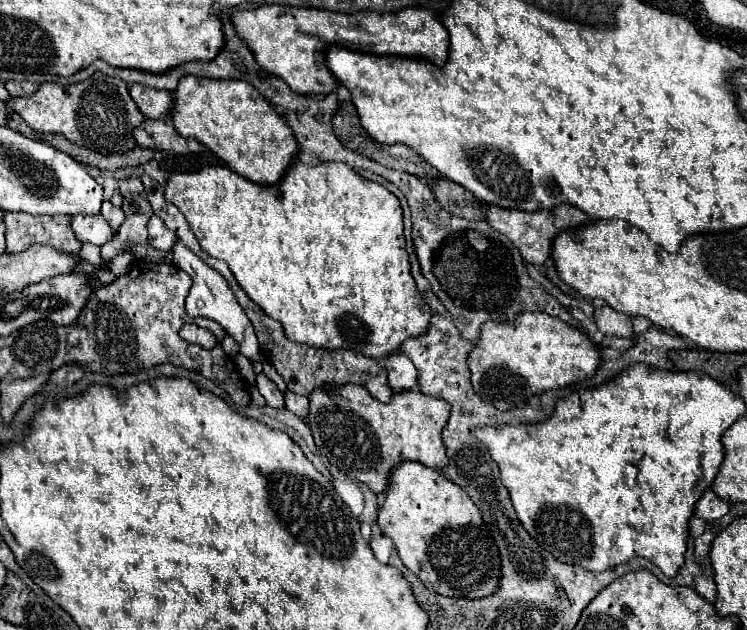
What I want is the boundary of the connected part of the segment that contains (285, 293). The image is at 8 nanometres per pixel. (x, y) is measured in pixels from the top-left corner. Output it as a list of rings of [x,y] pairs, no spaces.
[[[299,159],[291,161],[291,165],[287,167],[285,175],[281,181],[273,183],[271,187],[267,185],[259,185],[259,183],[251,183],[243,177],[239,177],[237,173],[229,171],[227,167],[213,167],[207,165],[195,173],[173,173],[167,183],[165,183],[165,199],[171,201],[187,219],[191,231],[195,233],[201,249],[205,253],[209,253],[215,259],[223,259],[229,269],[233,271],[237,283],[241,285],[241,289],[273,319],[277,319],[283,329],[285,335],[295,341],[295,343],[305,343],[311,347],[323,347],[323,349],[353,349],[357,353],[363,353],[367,357],[373,359],[381,359],[393,351],[399,349],[399,345],[409,339],[409,337],[419,337],[427,331],[429,327],[429,307],[427,303],[421,299],[417,287],[415,287],[415,279],[411,277],[411,267],[409,267],[409,257],[405,251],[405,237],[403,237],[403,211],[399,205],[399,199],[385,189],[379,183],[373,183],[365,177],[361,177],[359,173],[355,173],[353,169],[349,169],[345,163],[315,163],[315,165],[305,165]]]

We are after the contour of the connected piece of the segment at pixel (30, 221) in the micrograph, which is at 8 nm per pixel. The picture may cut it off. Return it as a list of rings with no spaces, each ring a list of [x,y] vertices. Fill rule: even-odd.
[[[15,213],[15,221],[5,221],[7,253],[21,253],[29,245],[51,245],[57,251],[75,255],[81,251],[81,241],[71,229],[69,215],[33,217],[27,213]]]

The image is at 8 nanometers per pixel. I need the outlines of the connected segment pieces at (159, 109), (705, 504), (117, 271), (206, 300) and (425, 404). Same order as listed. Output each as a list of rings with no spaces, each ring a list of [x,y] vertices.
[[[131,85],[129,93],[137,103],[139,111],[147,119],[167,119],[167,113],[173,105],[173,97],[169,91],[159,91],[143,85]]]
[[[707,489],[703,493],[703,497],[697,501],[695,505],[695,515],[703,517],[705,521],[715,521],[721,519],[725,513],[729,511],[729,503],[723,501],[721,497],[717,497],[711,489]]]
[[[124,251],[124,253],[120,253],[113,259],[113,262],[109,264],[109,269],[115,274],[115,275],[121,275],[123,273],[126,273],[132,264],[134,258],[131,256],[130,253]]]
[[[175,241],[171,253],[173,253],[173,263],[175,263],[177,267],[181,267],[183,271],[187,271],[189,277],[193,279],[193,287],[191,287],[191,291],[189,291],[189,295],[187,295],[187,313],[189,313],[191,317],[207,317],[207,319],[217,321],[217,323],[227,331],[227,335],[231,335],[231,337],[239,343],[241,353],[243,353],[247,359],[251,359],[251,361],[261,359],[259,341],[257,341],[257,337],[255,337],[255,331],[253,331],[253,327],[251,327],[251,321],[247,319],[245,311],[239,307],[235,295],[229,291],[227,281],[225,281],[215,269],[207,267],[207,265],[205,265],[195,253],[191,253],[181,241]]]
[[[345,383],[339,387],[323,385],[309,395],[309,413],[307,425],[311,427],[317,455],[327,461],[329,465],[343,471],[349,479],[365,483],[373,493],[381,493],[387,487],[389,471],[401,461],[417,461],[427,467],[445,467],[447,457],[443,451],[441,429],[445,427],[451,413],[451,405],[437,397],[427,397],[421,391],[395,391],[389,403],[381,403],[379,399],[371,397],[363,385]]]

